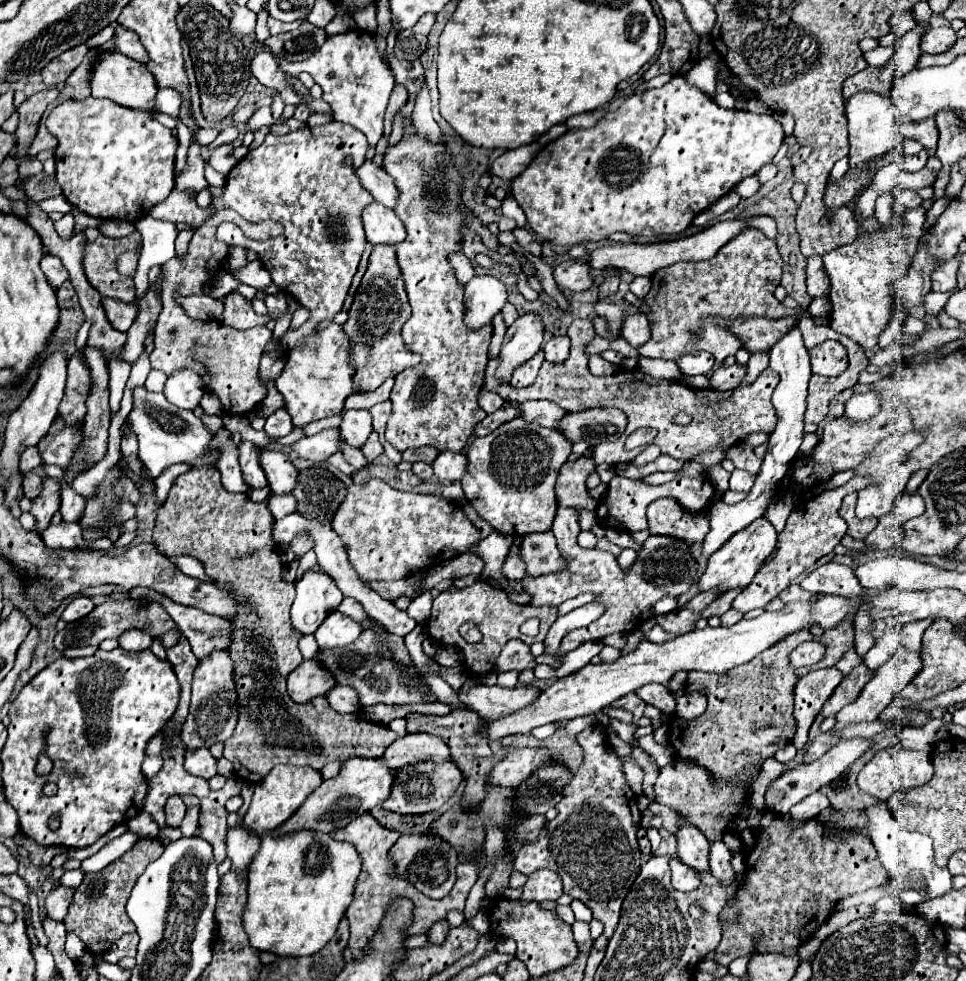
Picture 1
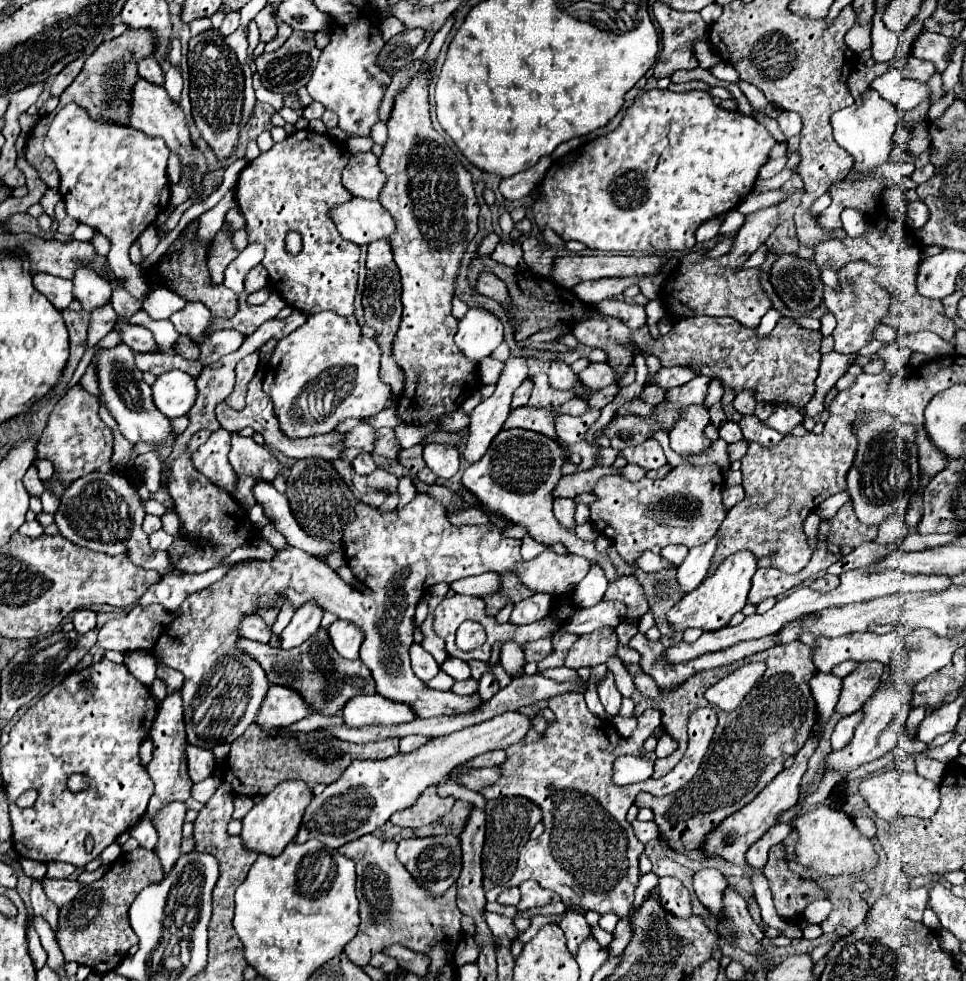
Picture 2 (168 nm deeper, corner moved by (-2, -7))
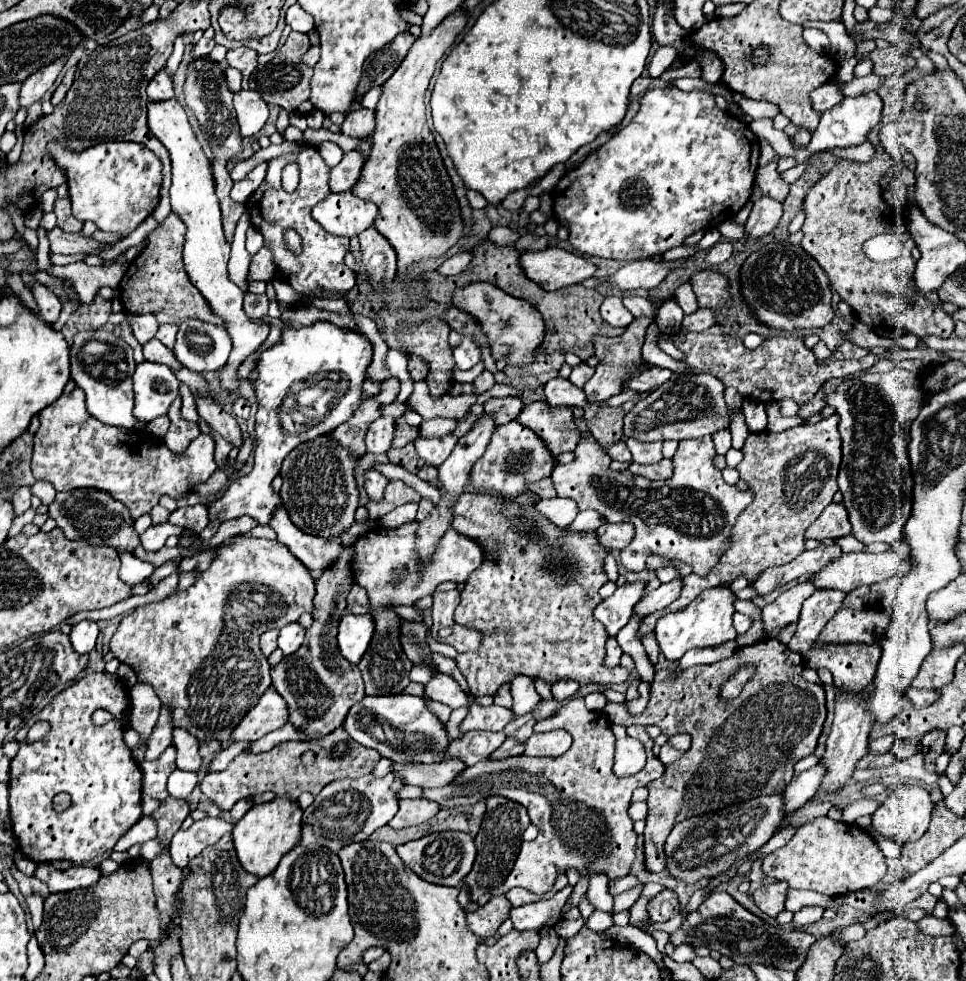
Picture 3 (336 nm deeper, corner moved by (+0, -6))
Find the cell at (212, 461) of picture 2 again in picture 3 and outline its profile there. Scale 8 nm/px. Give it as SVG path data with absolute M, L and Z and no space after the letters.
M73 389L69 395L61 395L45 407L39 413L39 421L41 427L35 433L31 461L35 479L51 481L59 491L69 491L75 487L105 489L129 507L133 519L149 513L161 495L171 495L177 499L189 491L189 485L205 481L217 471L213 459L215 441L211 435L201 433L191 441L181 457L175 457L159 439L143 437L145 433L141 431L127 433L125 429L97 421L85 409L85 395L81 389Z

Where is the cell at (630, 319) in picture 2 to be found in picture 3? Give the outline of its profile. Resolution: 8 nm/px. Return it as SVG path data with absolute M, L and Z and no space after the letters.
M605 297L601 305L601 317L613 327L627 327L633 321L633 315L625 309L621 297Z

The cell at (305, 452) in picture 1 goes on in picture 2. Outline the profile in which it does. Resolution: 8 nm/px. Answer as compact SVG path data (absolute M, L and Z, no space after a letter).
M359 424L357 428L353 428L351 432L345 434L345 462L351 462L357 454L361 452L373 452L375 446L375 428L371 428L369 424Z

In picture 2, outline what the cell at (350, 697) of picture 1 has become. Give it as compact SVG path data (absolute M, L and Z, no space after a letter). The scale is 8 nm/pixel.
M379 694L351 698L341 714L349 726L397 726L417 718L409 704L393 702Z

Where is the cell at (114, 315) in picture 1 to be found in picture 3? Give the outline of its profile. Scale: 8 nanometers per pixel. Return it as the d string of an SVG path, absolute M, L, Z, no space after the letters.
M149 339L145 345L143 345L143 355L147 361L153 361L153 363L163 363L167 367L171 367L173 371L177 371L181 367L181 363L177 361L177 357L173 357L173 353L159 341L159 339Z

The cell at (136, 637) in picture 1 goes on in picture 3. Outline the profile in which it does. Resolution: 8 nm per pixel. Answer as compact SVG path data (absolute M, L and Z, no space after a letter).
M137 681L131 689L131 727L139 731L139 735L143 737L143 747L133 751L133 757L137 761L143 761L145 755L145 745L147 745L147 737L153 729L153 725L157 723L159 717L159 707L161 707L161 699L157 697L157 693L153 693L151 685L145 685L141 681Z

